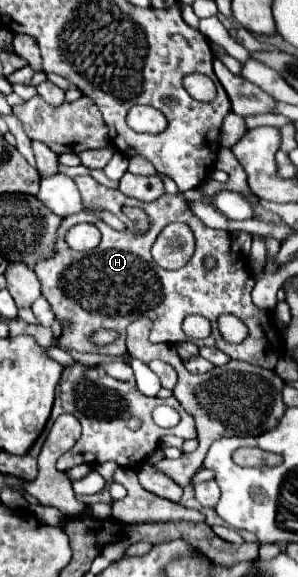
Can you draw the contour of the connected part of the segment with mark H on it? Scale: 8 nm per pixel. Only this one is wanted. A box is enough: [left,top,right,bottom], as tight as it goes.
[36,175,280,369]

